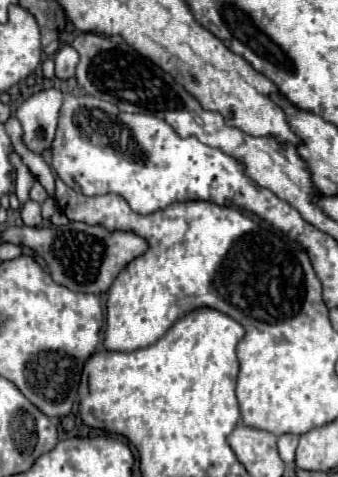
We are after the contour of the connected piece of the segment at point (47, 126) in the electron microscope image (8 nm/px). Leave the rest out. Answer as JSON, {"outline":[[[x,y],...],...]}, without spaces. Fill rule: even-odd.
{"outline":[[[43,89],[31,95],[17,109],[17,119],[23,125],[23,141],[35,153],[43,153],[51,147],[57,129],[59,107],[63,101],[63,93],[59,89]]]}

